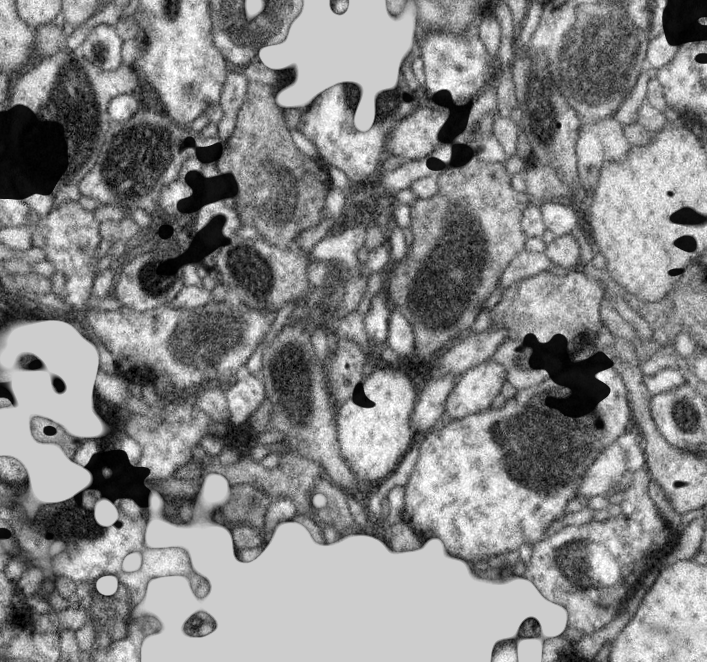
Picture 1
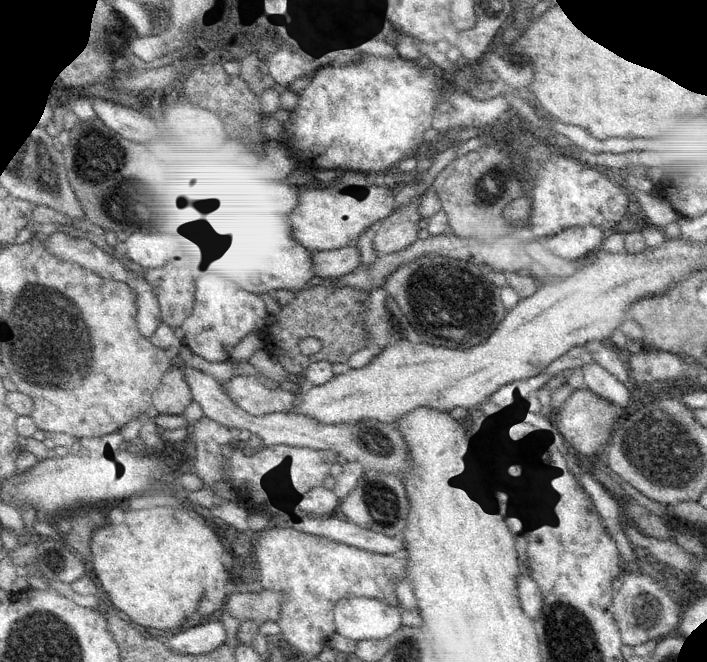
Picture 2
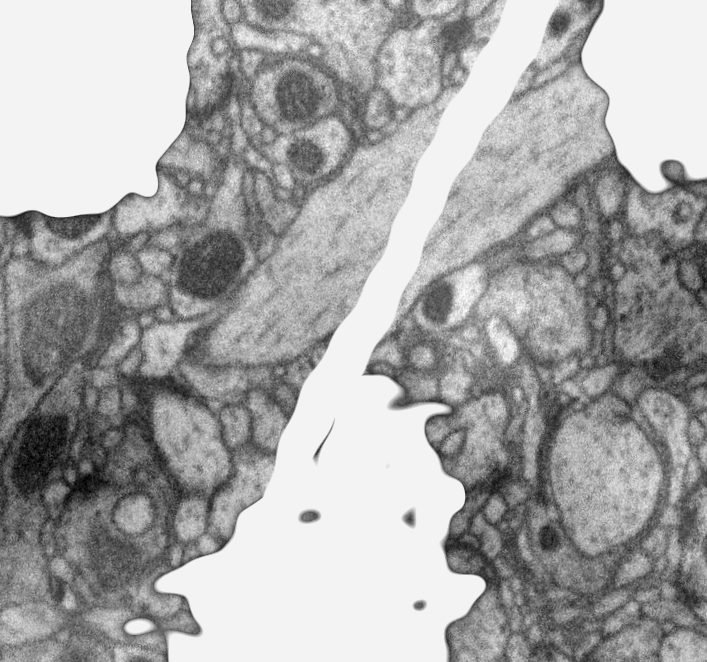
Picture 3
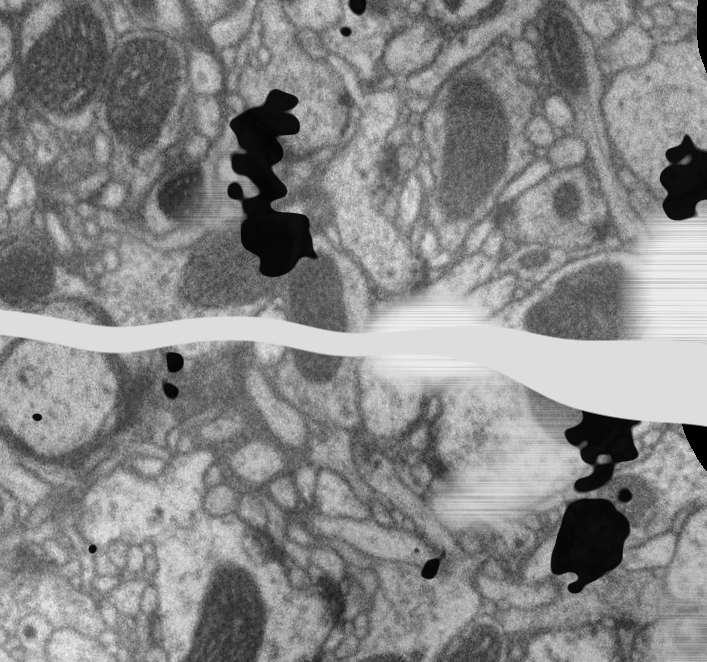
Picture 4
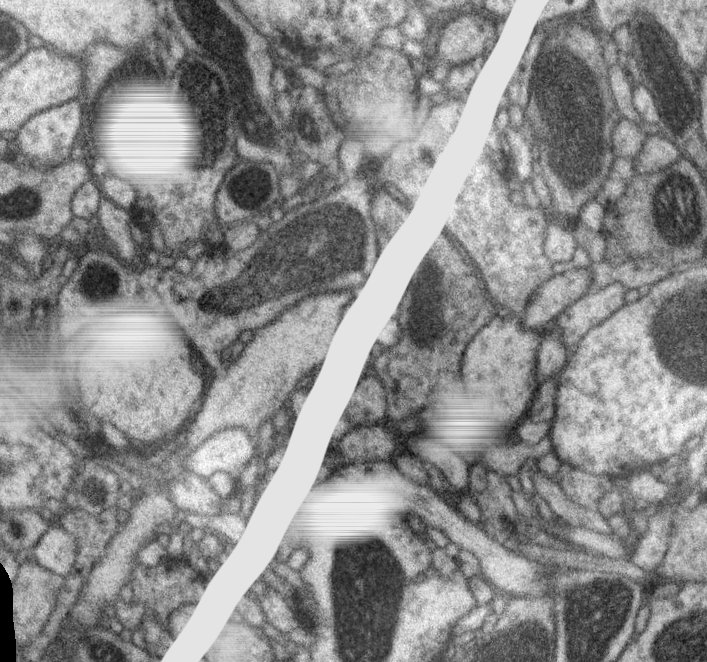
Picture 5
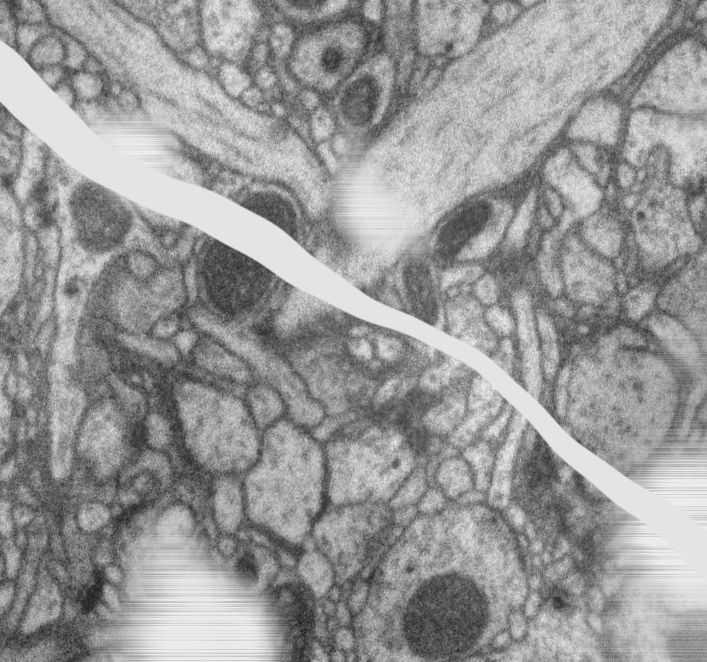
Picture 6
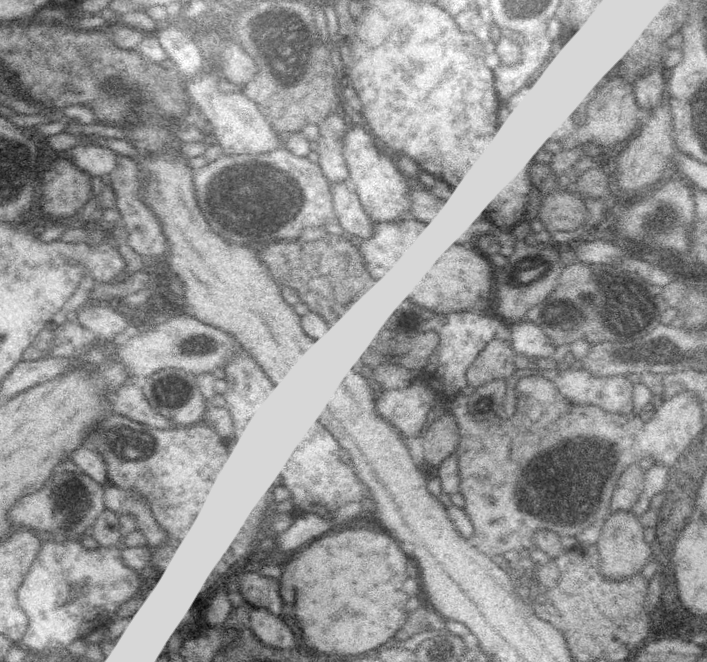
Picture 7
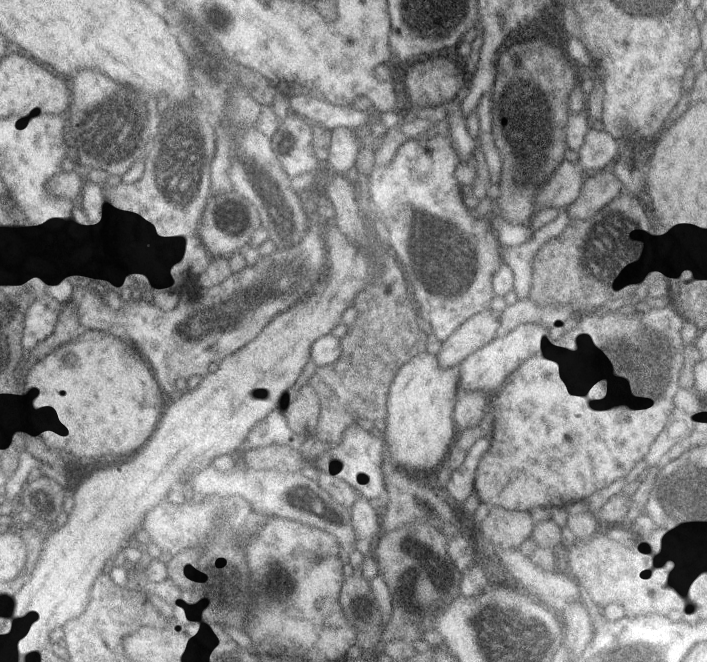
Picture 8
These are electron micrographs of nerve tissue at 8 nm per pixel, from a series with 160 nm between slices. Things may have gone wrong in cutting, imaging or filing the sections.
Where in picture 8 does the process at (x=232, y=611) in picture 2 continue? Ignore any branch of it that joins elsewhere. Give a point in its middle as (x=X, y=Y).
(x=68, y=330)

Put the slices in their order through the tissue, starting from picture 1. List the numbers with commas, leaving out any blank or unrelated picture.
1, 4, 5, 8, 7, 2, 6, 3

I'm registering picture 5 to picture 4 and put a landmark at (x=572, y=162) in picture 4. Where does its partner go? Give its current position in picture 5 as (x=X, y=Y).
(x=671, y=158)

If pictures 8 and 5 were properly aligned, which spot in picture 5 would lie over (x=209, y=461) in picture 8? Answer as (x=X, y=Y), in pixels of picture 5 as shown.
(x=257, y=437)

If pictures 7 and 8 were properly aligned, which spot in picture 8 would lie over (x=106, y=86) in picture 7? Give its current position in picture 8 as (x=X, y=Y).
(x=531, y=98)

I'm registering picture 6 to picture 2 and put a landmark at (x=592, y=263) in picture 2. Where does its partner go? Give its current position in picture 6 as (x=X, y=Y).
(x=166, y=128)

